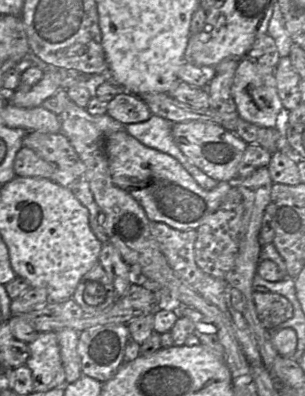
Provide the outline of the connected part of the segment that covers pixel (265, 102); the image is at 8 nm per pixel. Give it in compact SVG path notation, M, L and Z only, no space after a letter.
M247 57L239 61L233 79L232 94L238 115L250 123L273 128L282 123L283 116L288 115L278 94L275 68L262 68Z

